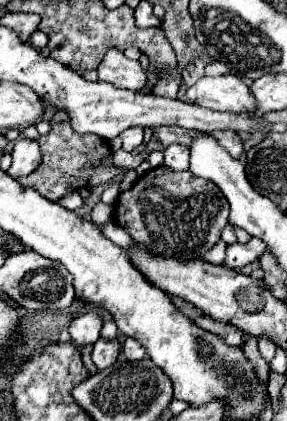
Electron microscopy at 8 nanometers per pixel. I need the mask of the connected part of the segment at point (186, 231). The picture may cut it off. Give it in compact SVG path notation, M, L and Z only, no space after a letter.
M158 166L140 176L134 186L122 192L114 204L114 222L124 228L144 250L152 256L172 256L178 260L202 258L218 240L222 228L228 224L228 200L220 194L218 186L208 180L186 176L186 172L174 172L166 166Z

